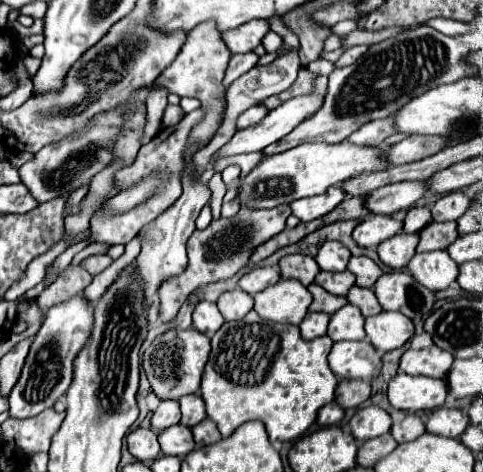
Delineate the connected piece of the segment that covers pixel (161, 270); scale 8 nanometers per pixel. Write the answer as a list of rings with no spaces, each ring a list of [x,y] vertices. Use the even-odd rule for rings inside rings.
[[[189,157],[189,167],[185,169],[183,175],[183,195],[167,209],[163,215],[159,215],[153,223],[147,223],[143,231],[139,233],[143,237],[141,243],[141,253],[137,255],[135,263],[139,267],[139,275],[145,279],[145,305],[151,305],[151,295],[159,289],[159,285],[173,275],[179,275],[187,267],[187,241],[195,231],[195,219],[199,217],[201,209],[209,203],[211,191],[203,187],[199,181],[189,179],[191,173],[191,157]]]

